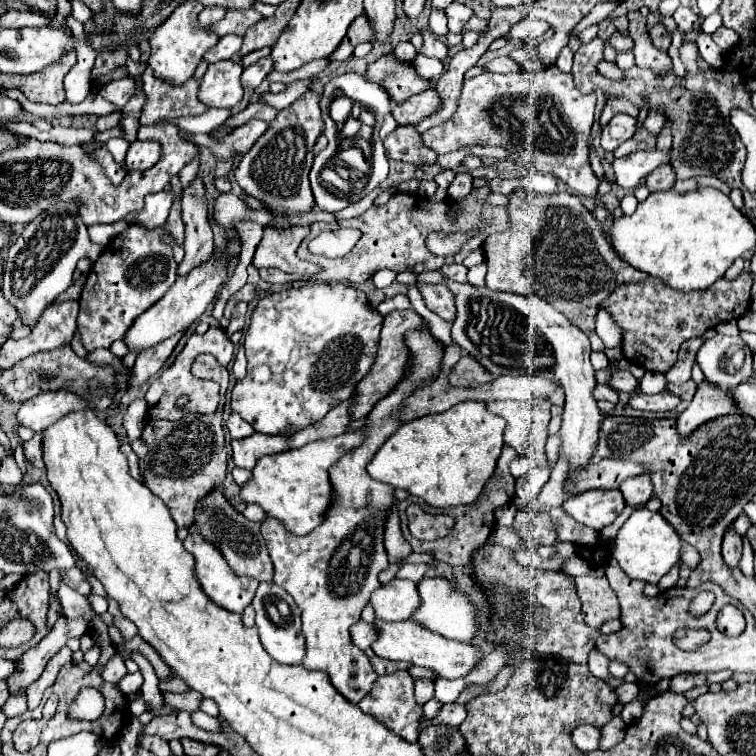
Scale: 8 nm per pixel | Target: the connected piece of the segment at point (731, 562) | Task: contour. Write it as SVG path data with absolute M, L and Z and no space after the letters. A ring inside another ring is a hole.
M732 527L726 531L722 541L722 557L728 563L728 567L738 567L740 551L742 551L742 535L738 535Z

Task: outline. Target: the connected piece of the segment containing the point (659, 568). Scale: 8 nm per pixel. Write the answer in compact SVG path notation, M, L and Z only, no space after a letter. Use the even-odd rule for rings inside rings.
M638 507L616 535L614 557L620 563L620 567L628 573L628 577L656 585L662 575L666 575L674 565L680 563L682 543L684 539L680 537L680 533L674 531L674 527L658 511Z

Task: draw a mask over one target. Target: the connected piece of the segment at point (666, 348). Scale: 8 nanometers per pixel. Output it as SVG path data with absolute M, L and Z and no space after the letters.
M744 271L738 279L726 281L720 279L704 291L672 291L664 283L648 277L642 283L620 285L606 301L604 309L618 321L624 331L624 357L646 371L664 373L668 371L678 357L680 345L690 337L700 337L706 329L716 327L718 323L736 321L750 309L750 287L754 277Z

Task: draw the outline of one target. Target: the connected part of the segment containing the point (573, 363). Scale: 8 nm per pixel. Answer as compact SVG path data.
M438 271L434 275L434 283L444 283L452 293L456 301L456 317L452 321L452 341L460 345L468 355L472 355L486 371L490 371L494 377L498 375L538 375L540 377L554 377L562 383L566 391L566 405L562 413L562 427L558 431L560 435L560 449L558 457L568 461L568 475L574 475L576 471L582 471L582 467L588 465L588 459L592 459L592 451L596 451L598 443L598 433L600 433L600 421L602 413L596 405L594 387L596 387L596 377L594 377L594 367L590 363L590 341L580 331L574 323L566 319L560 311L556 311L550 303L536 295L516 295L516 293L504 293L504 291L492 291L488 287L474 287L470 283L456 283L450 279L444 279Z

